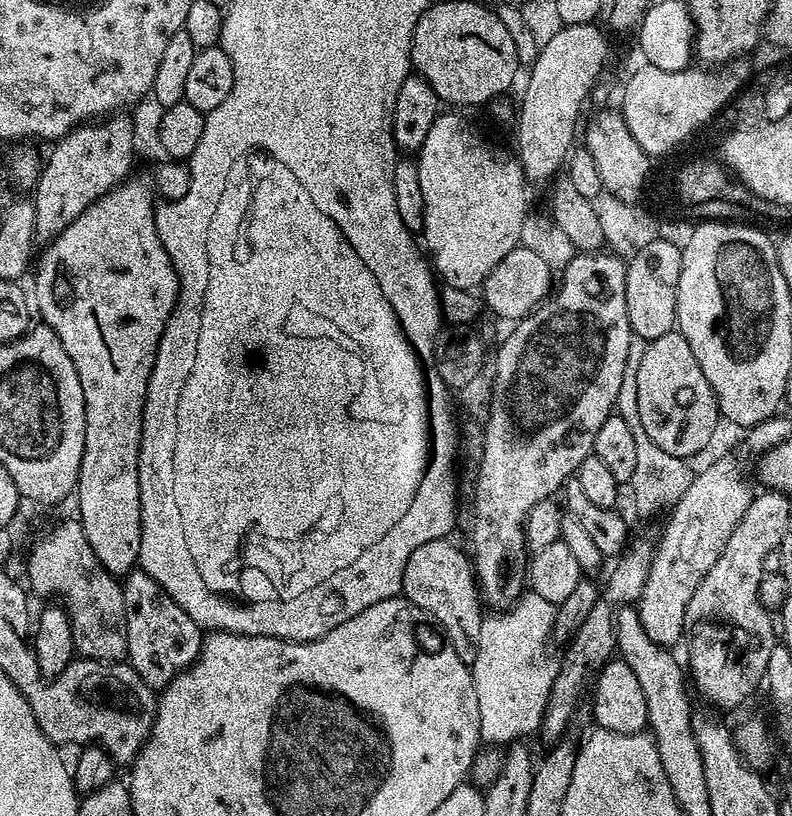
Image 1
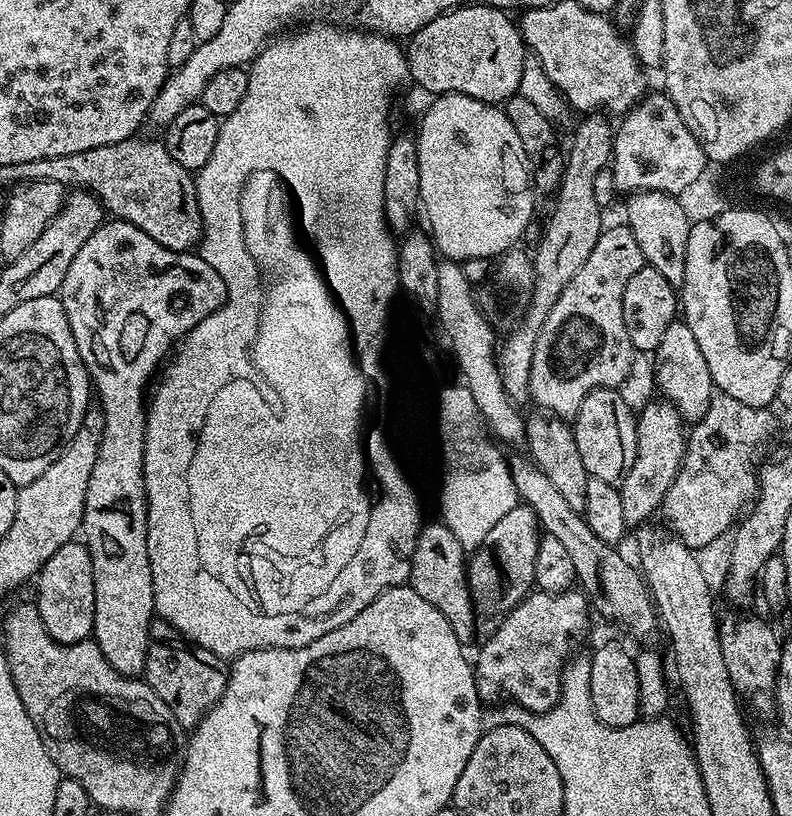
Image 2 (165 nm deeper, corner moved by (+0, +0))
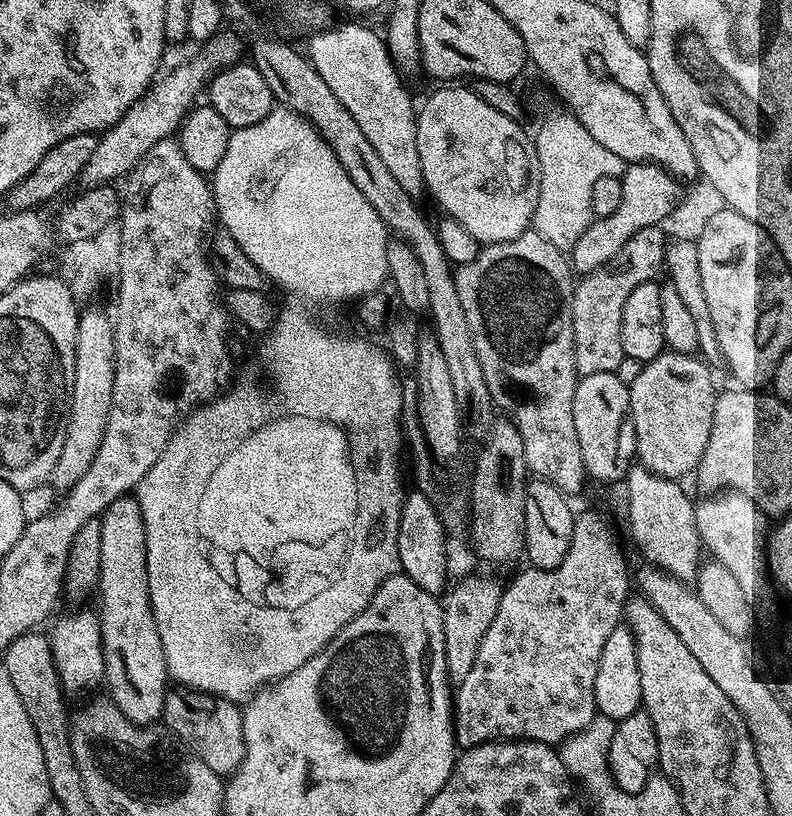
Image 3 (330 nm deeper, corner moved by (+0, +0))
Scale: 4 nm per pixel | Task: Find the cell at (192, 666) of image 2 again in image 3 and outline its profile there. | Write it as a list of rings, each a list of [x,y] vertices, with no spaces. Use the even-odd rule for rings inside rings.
[[[169,690],[164,699],[164,714],[162,724],[167,731],[171,732],[177,740],[181,740],[191,752],[214,774],[227,778],[234,772],[240,771],[240,763],[244,757],[244,718],[241,709],[233,701],[225,700],[218,696],[211,696],[209,692],[197,692],[195,690]]]

